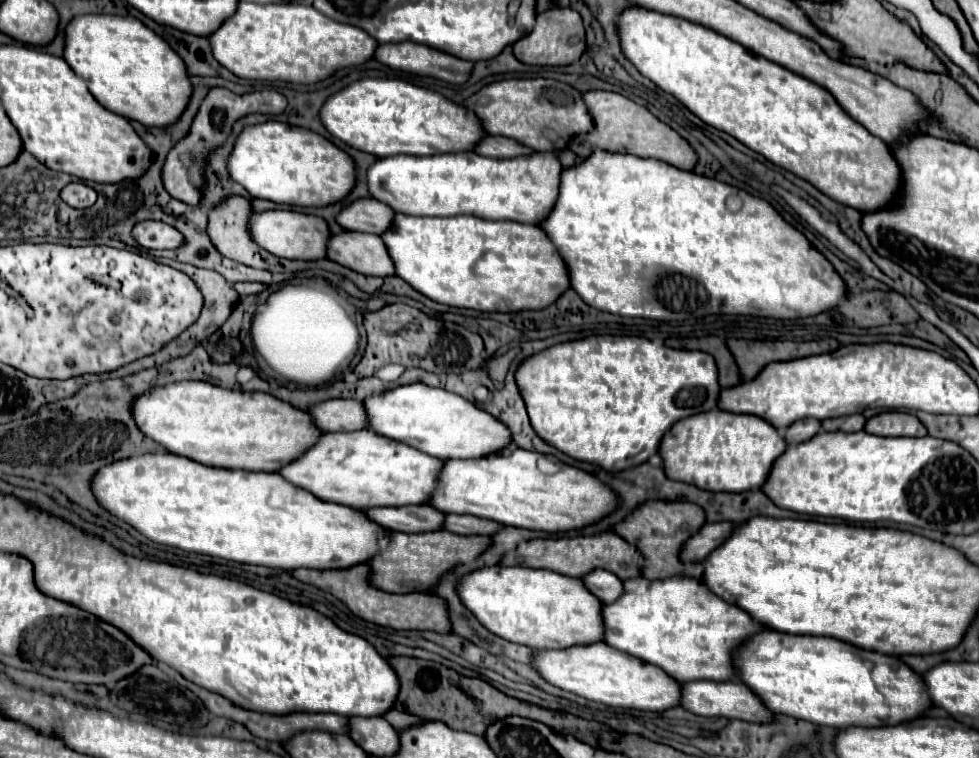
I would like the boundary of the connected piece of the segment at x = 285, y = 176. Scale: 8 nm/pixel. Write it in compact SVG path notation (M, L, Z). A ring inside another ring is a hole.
M275 120L243 128L227 158L227 170L253 198L289 206L333 204L347 196L355 182L355 164L343 150L311 130Z

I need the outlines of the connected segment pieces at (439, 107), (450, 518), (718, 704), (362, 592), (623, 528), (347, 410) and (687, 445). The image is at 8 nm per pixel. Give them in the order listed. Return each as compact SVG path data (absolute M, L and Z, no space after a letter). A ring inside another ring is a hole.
M363 78L331 94L321 110L323 126L347 146L373 156L439 154L473 150L485 136L477 116L433 90L393 78Z
M447 514L443 520L443 530L449 530L453 534L485 534L491 536L499 530L501 526L493 520L483 520L477 516L469 516L469 514Z
M693 680L681 684L681 706L699 716L723 716L733 720L747 720L747 722L769 722L773 714L757 702L753 692L741 682L713 682L713 680Z
M357 564L351 568L341 570L291 570L291 576L297 580L311 584L315 588L321 588L335 598L339 598L355 616L387 626L393 630L435 630L435 632L451 632L451 624L447 618L447 604L443 598L429 594L429 592L411 592L411 594L389 594L383 590L377 590L367 584L369 568L365 564Z
M647 500L635 508L623 522L615 524L615 532L633 544L641 552L643 576L645 578L669 578L677 574L701 578L701 564L681 564L679 546L693 536L705 524L705 512L693 502L667 502L667 500Z
M325 400L311 404L309 416L321 432L349 432L365 428L365 410L357 400Z
M725 410L701 412L701 416L689 416L685 420L679 420L665 434L665 440L661 440L661 458L665 462L665 474L671 480L695 484L697 488L711 492L747 492L751 488L761 488L767 482L775 460L785 450L785 438L767 420L761 420L759 416L751 414L731 414Z

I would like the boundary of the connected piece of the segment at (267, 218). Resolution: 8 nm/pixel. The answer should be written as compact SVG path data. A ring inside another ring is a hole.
M265 210L253 212L247 222L247 232L251 240L279 258L291 260L319 260L325 258L325 246L329 240L329 228L323 218L293 212L293 210Z

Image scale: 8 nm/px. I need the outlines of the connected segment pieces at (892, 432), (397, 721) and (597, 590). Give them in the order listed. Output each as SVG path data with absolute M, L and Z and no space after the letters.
M881 412L867 420L865 432L877 436L927 436L927 428L905 412Z
M389 710L387 714L385 714L385 718L389 720L389 724L393 724L397 730L401 730L401 728L409 728L409 726L417 726L417 724L425 724L427 720L421 720L419 716L409 716L409 714L405 714L405 712L399 712L399 710Z
M595 568L589 574L581 576L581 582L589 592L593 592L593 596L597 596L605 604L617 600L623 594L623 582L611 572L601 568Z

